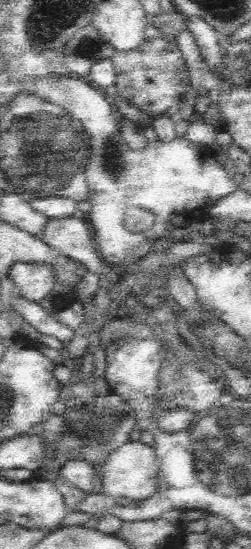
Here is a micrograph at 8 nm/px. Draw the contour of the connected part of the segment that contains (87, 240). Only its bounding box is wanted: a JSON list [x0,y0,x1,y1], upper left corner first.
[41,217,115,275]

